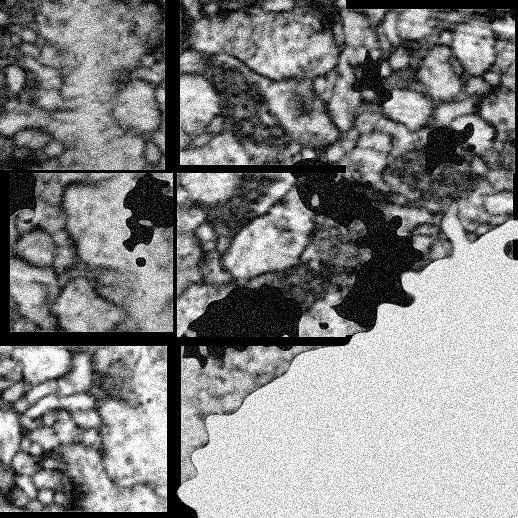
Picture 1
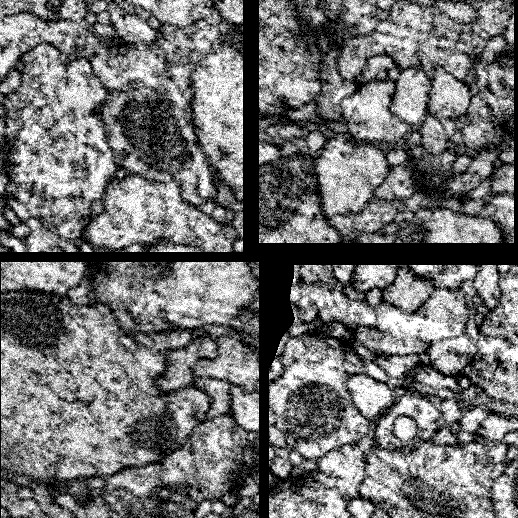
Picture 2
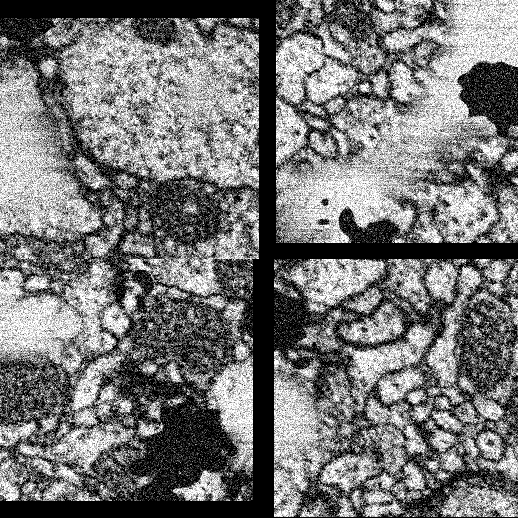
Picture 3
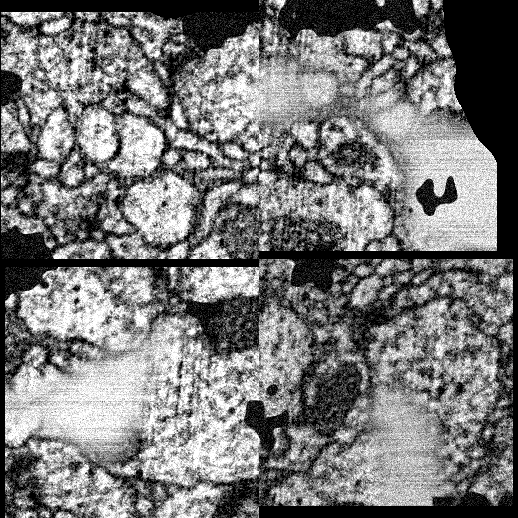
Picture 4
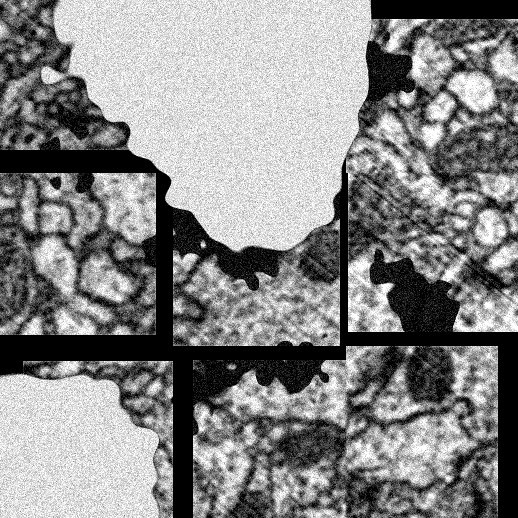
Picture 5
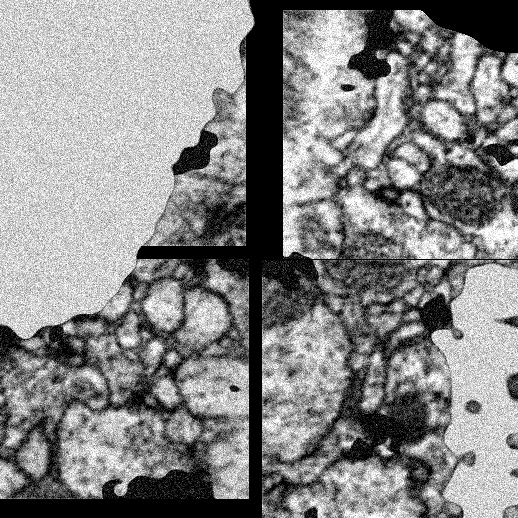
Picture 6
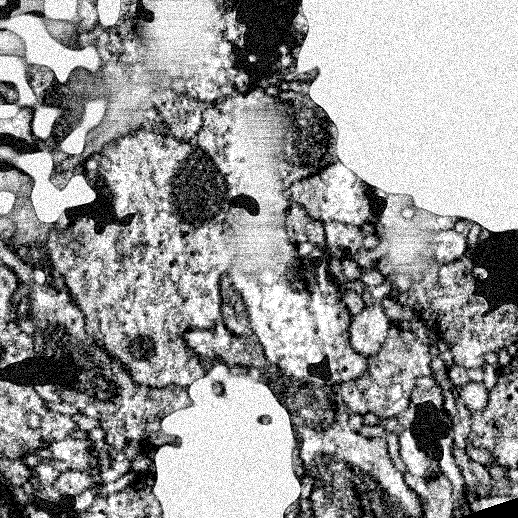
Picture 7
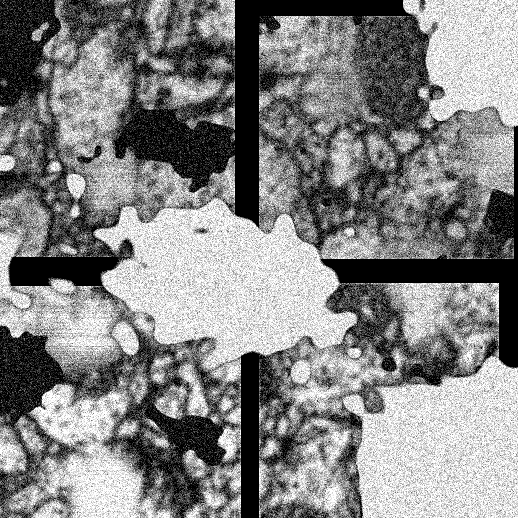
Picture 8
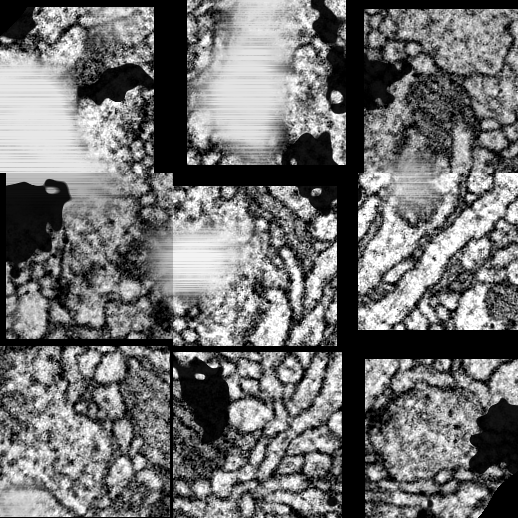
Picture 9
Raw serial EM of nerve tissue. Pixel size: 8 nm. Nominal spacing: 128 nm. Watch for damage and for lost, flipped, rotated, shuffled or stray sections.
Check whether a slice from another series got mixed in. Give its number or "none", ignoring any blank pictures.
9

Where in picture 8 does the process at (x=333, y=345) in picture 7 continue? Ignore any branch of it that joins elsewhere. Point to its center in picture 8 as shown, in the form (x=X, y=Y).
(x=72, y=387)

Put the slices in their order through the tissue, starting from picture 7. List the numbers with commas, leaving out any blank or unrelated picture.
7, 2, 4, 6, 1, 5, 3, 8

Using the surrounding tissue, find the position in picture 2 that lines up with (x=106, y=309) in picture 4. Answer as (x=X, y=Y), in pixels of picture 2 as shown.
(x=153, y=295)

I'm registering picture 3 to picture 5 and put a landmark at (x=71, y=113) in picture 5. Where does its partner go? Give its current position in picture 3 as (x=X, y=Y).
(x=438, y=167)

